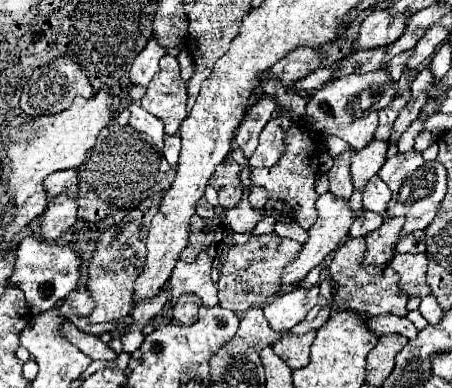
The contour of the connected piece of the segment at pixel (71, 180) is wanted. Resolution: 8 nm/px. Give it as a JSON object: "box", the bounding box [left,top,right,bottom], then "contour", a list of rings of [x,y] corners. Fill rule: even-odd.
{"box":[44,170,78,198],"contour":[[[62,170],[62,172],[54,172],[52,176],[48,176],[44,180],[44,190],[48,192],[48,196],[58,196],[58,194],[66,194],[68,198],[76,198],[78,192],[78,178],[76,178],[76,170]]]}

